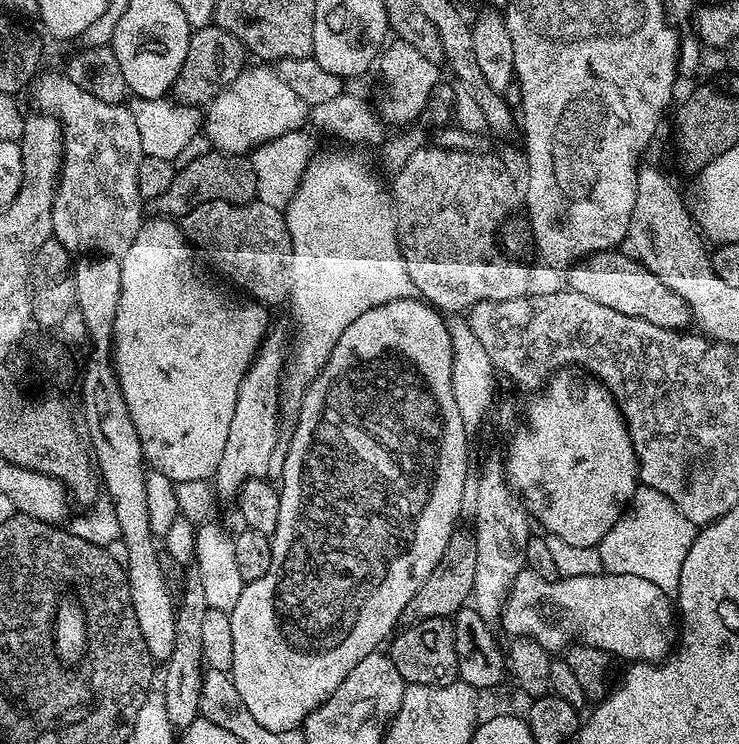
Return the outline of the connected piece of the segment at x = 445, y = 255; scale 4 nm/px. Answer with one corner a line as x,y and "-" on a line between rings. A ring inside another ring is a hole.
421,146
414,150
414,154
410,154
406,158
406,162
395,169
396,176
390,180
390,191
392,194
392,209
396,215
396,237
400,243
402,250
402,258
406,262
406,270
410,270
410,282
414,282
417,293
427,303
434,308
449,314
448,312
465,313
469,307
478,302
486,302
487,300
509,300
510,298
522,298
529,295
528,288
528,268
524,264
515,264
512,260
507,260
504,256
496,253
496,244
498,248
498,233
501,231
500,223
511,214
516,208
516,200
518,204
518,184
512,181
512,176
508,173
508,168
496,156
487,156
484,150
475,152
449,152
446,148
439,146

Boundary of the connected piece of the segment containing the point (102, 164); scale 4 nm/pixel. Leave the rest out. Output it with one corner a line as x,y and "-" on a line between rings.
63,71
48,72
35,81
32,96
41,113
56,117
64,129
64,162
56,181
52,207
52,236
73,254
95,254
97,257
119,258
134,246
138,230
146,222
146,201
138,194
138,162
144,157
138,126
134,126
131,107
123,103
111,104
86,94
82,86
74,86

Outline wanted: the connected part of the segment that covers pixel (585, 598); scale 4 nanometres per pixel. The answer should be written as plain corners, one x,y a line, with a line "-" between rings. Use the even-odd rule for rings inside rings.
522,571
510,586
499,623
509,637
529,636
552,654
575,642
598,646
613,658
625,656
628,662
663,661
678,639
678,616
669,593
634,574
605,571
556,581
543,581
532,571

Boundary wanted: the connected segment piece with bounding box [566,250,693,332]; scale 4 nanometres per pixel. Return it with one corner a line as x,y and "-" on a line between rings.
609,250
596,252
569,267
567,287
578,294
586,294
586,298
607,306
609,310
618,310
618,314
626,314
630,318
642,318
646,322
654,322
654,326
662,326
671,332
687,329
693,323
692,311
662,278
650,274
639,260
627,251

